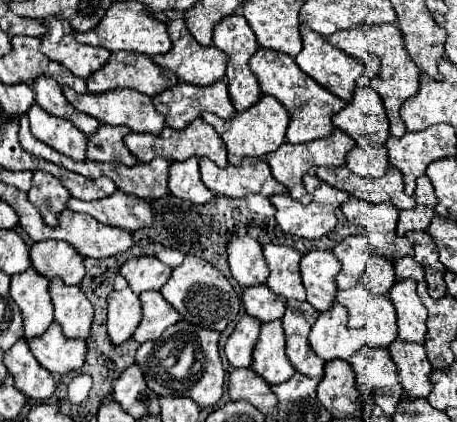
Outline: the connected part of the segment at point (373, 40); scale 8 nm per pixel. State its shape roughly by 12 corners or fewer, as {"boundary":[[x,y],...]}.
{"boundary":[[396,24],[358,26],[328,36],[342,50],[380,56],[370,80],[402,138],[404,100],[418,92],[422,70],[406,54]]}

